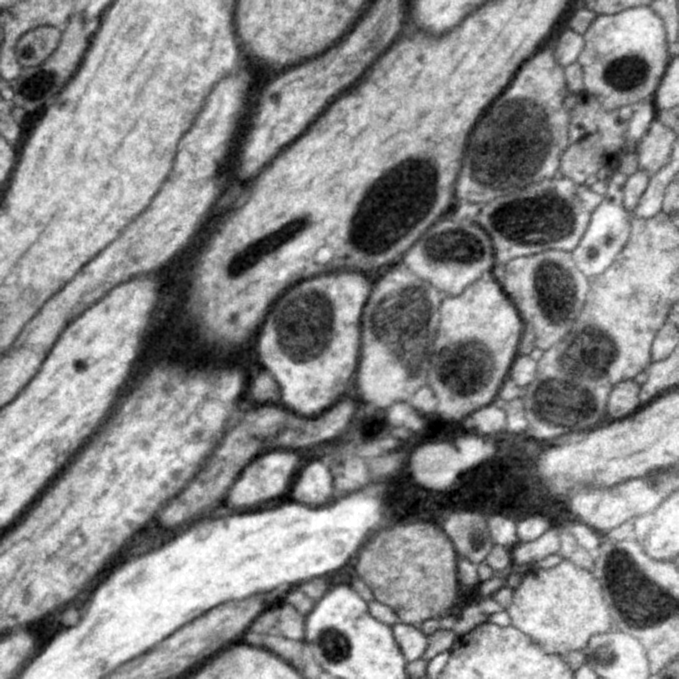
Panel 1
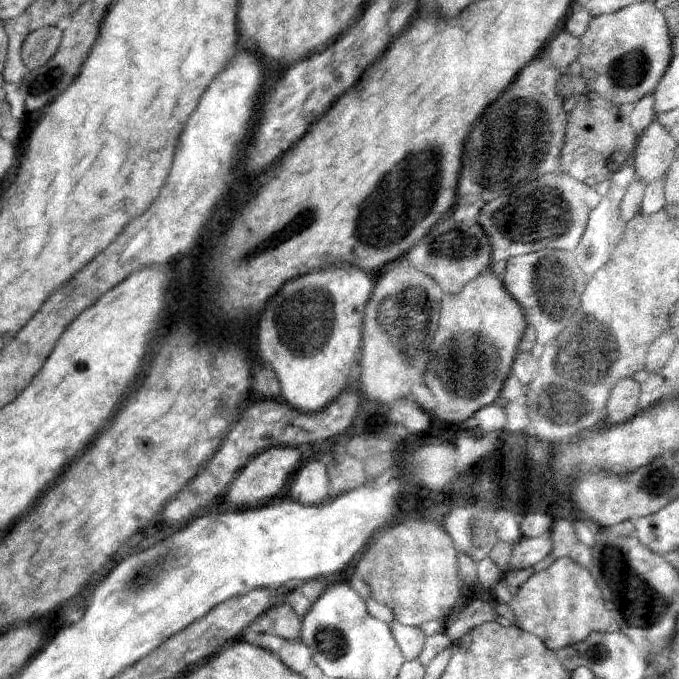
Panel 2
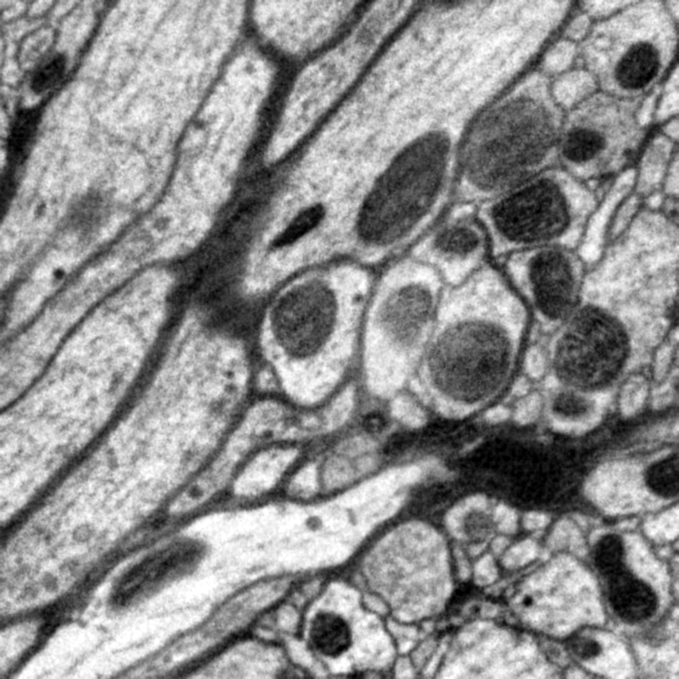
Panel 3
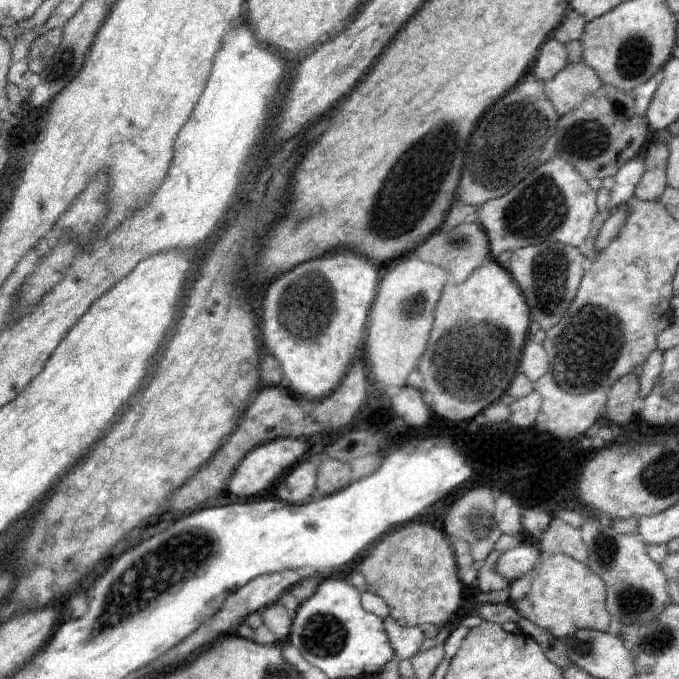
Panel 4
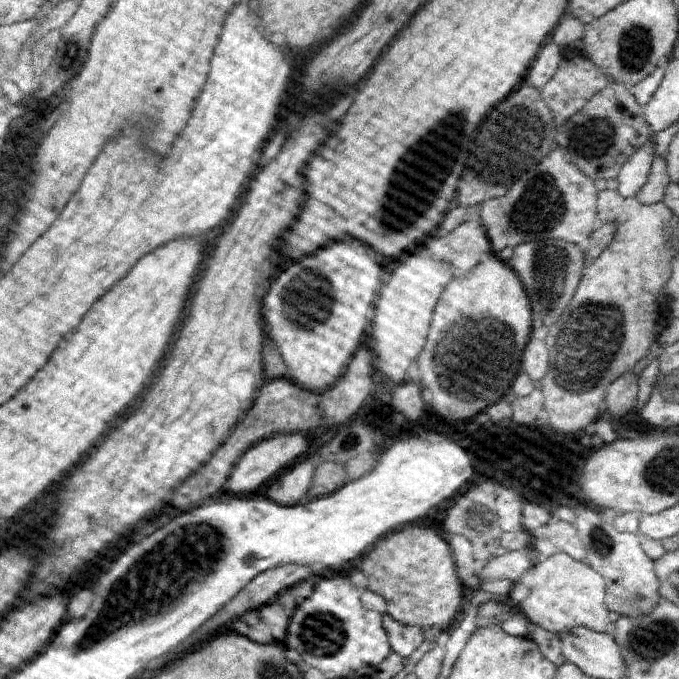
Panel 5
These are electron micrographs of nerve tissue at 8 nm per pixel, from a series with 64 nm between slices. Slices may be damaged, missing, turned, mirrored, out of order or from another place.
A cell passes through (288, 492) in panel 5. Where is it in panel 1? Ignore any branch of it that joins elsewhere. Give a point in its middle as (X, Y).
(314, 487)

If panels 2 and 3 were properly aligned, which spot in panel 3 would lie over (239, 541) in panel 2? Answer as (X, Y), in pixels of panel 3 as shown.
(244, 539)

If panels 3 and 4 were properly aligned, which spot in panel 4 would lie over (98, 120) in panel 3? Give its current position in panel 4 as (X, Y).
(101, 118)

